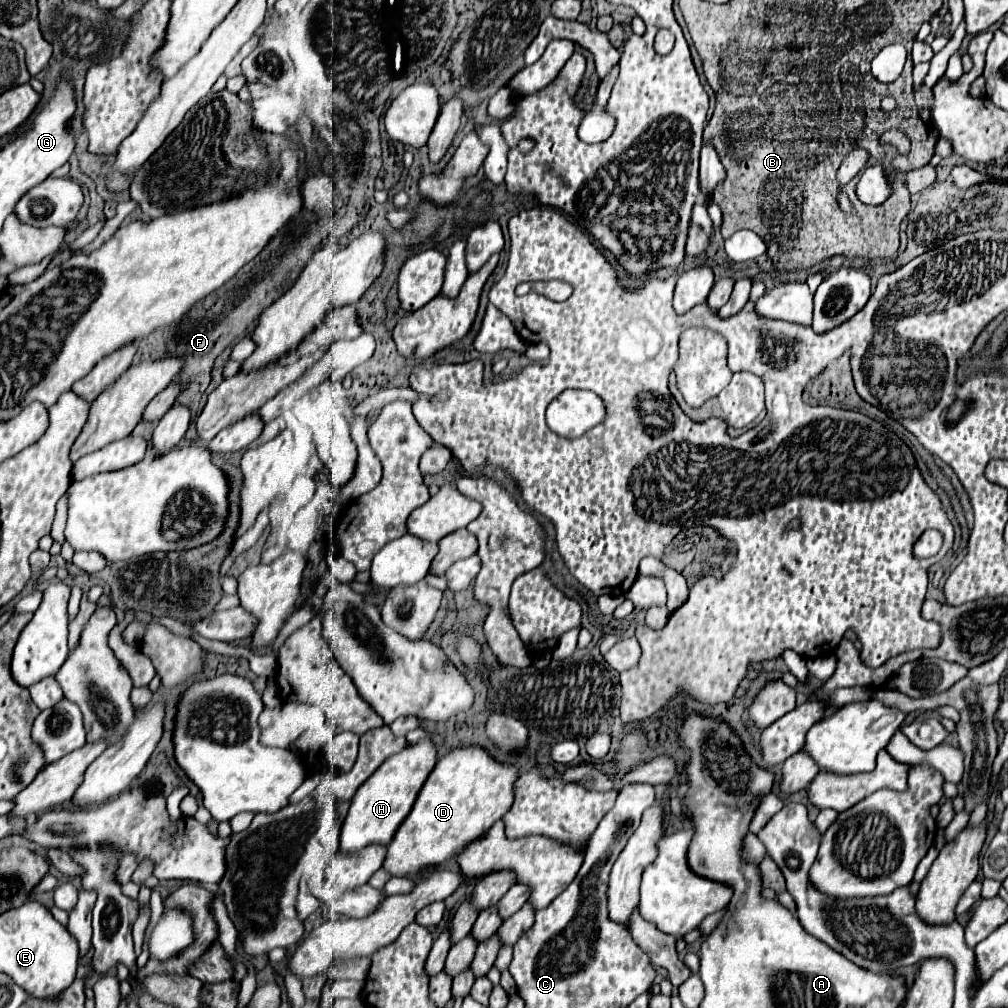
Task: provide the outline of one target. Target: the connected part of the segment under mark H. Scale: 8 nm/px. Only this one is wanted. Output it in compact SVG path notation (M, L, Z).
M420 739L414 745L410 745L406 751L400 751L398 755L390 755L390 759L386 759L378 767L378 771L374 771L374 775L356 791L340 833L340 851L354 853L370 843L388 845L398 825L412 811L412 805L424 781L428 779L430 771L434 769L436 761L438 761L438 751L432 739Z

